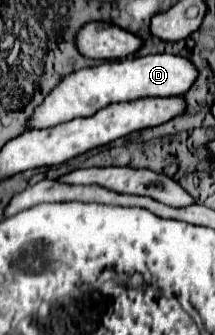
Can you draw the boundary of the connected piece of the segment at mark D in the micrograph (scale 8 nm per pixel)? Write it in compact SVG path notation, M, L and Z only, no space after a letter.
M158 53L146 57L126 57L118 61L106 61L98 67L86 67L70 77L64 77L58 87L44 99L28 121L30 127L46 129L76 117L90 117L94 111L120 101L134 101L140 97L172 97L184 95L198 79L196 65L180 55Z

